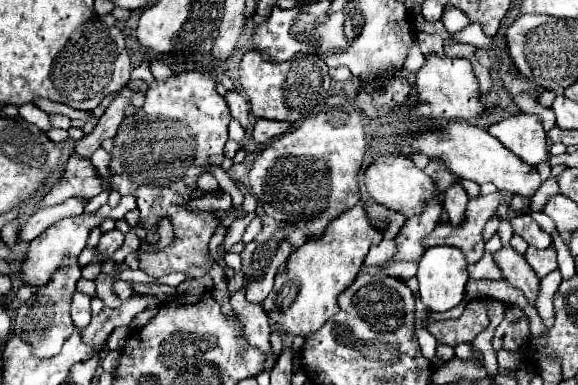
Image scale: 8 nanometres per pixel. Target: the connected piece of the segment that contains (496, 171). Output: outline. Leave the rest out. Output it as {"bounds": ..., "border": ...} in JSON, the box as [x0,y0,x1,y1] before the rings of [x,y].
{"bounds":[401,122,541,196],"border":[[[449,122],[443,130],[427,132],[421,136],[405,136],[401,140],[401,150],[403,154],[427,154],[429,158],[443,158],[447,168],[457,176],[457,178],[467,178],[477,184],[493,182],[497,190],[509,192],[509,194],[519,194],[519,196],[533,196],[539,186],[541,178],[535,166],[521,162],[517,154],[507,150],[497,138],[493,138],[485,128],[467,124],[467,122]]]}

